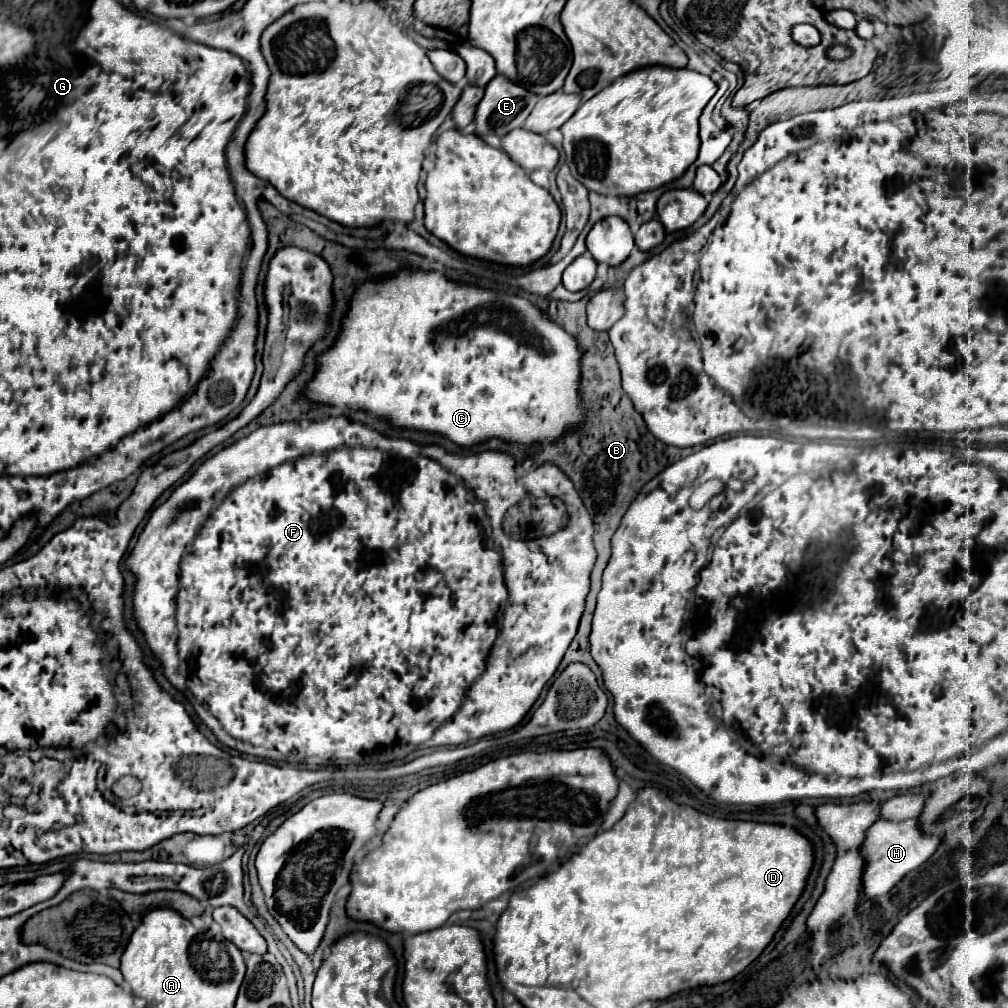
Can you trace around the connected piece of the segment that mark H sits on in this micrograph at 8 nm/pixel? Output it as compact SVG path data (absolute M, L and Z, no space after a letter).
M911 818L911 820L905 820L905 822L887 822L887 820L875 822L867 830L865 840L859 846L861 856L865 860L863 874L861 874L859 902L887 894L905 874L919 868L937 850L937 846L939 846L939 838L925 836L917 828L917 818Z

